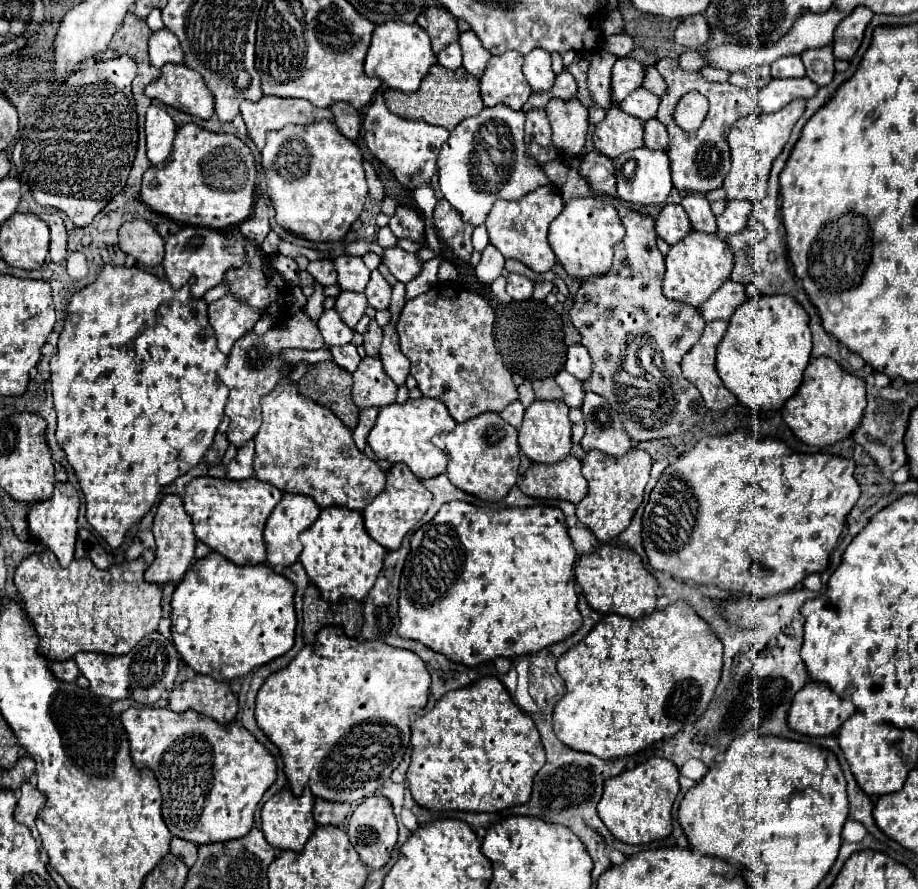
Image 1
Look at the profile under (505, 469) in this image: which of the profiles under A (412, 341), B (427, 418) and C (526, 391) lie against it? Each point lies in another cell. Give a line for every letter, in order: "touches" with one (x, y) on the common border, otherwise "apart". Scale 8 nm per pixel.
A: touches (478, 414)
B: touches (441, 448)
C: apart

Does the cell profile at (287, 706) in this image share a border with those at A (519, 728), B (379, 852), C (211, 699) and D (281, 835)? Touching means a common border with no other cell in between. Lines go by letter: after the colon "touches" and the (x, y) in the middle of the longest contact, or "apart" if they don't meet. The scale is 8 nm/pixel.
A: touches (410, 727)
B: touches (368, 795)
C: apart
D: touches (302, 792)

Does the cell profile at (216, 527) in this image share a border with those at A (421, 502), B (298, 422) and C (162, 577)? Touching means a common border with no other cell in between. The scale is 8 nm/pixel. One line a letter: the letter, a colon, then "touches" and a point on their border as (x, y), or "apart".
A: apart
B: touches (269, 482)
C: touches (189, 518)

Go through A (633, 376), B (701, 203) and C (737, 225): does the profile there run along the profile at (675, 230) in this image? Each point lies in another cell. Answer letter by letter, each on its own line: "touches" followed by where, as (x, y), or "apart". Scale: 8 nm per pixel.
A: touches (655, 229)
B: touches (688, 215)
C: apart

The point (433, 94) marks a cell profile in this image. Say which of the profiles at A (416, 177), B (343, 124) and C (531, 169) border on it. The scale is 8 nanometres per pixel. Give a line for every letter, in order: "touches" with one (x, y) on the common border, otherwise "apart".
A: touches (410, 118)
B: apart
C: touches (467, 118)

